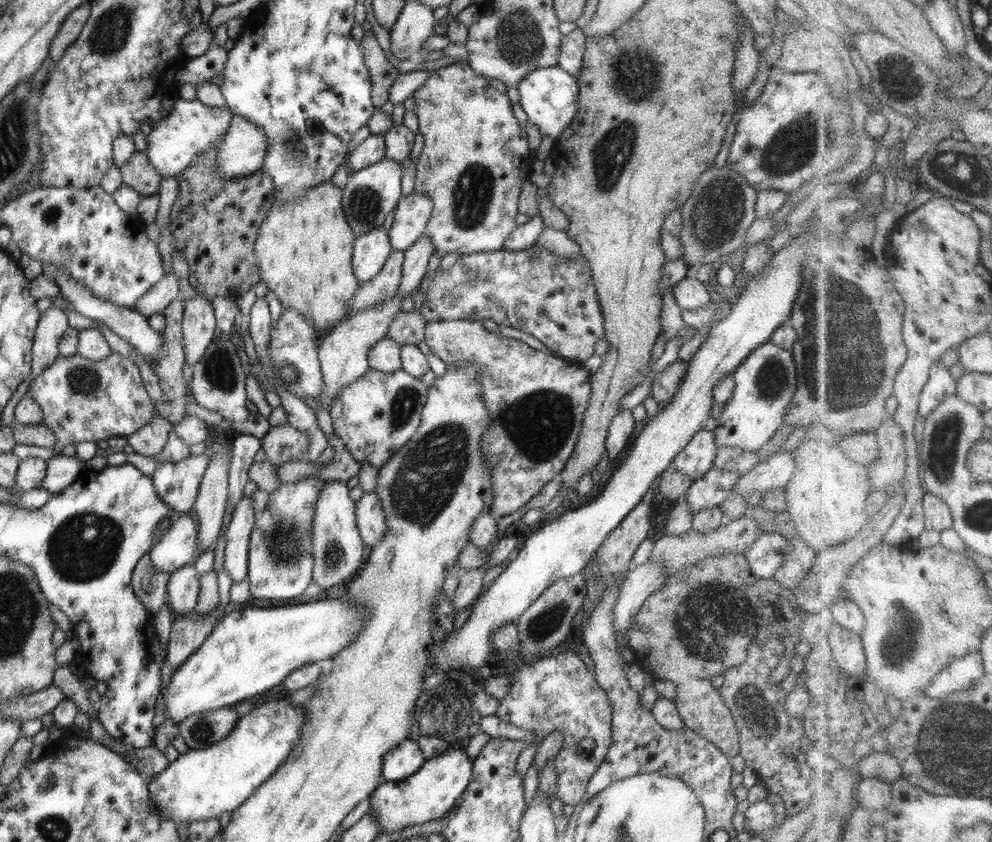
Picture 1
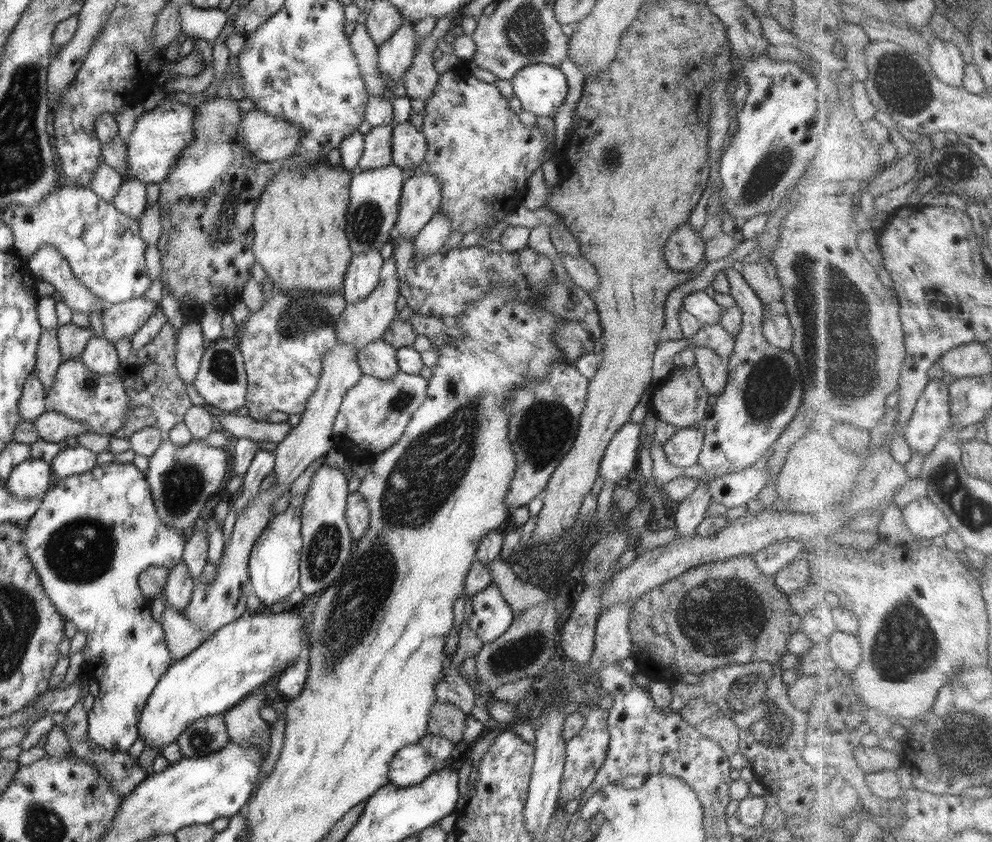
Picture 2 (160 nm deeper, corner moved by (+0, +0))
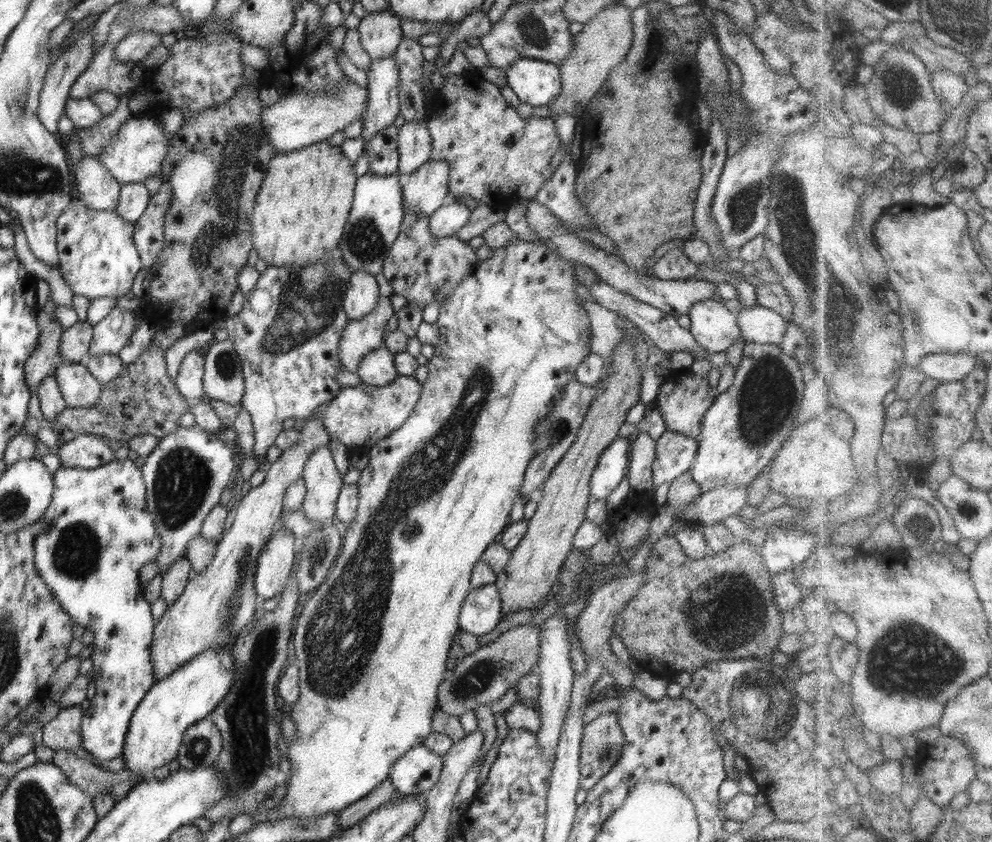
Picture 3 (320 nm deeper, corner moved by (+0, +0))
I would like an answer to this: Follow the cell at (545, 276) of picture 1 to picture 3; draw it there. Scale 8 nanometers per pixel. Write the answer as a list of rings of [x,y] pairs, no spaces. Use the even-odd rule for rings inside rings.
[[[405,208],[400,234],[383,262],[383,274],[393,288],[393,294],[406,297],[423,308],[433,300],[440,304],[480,262],[475,255],[476,249],[468,246],[466,241],[456,235],[434,236],[429,224],[429,217]]]

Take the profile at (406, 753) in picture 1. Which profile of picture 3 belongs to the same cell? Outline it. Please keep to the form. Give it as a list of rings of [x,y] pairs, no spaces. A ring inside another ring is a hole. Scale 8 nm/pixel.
[[[423,744],[407,750],[392,765],[389,778],[398,794],[426,794],[437,782],[443,767],[443,756]]]

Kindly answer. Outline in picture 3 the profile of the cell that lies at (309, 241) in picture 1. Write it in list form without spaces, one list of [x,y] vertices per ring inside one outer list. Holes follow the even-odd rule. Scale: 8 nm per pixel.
[[[322,141],[292,152],[275,153],[267,169],[249,222],[252,227],[253,248],[258,251],[259,258],[268,265],[285,267],[291,264],[309,265],[337,252],[354,198],[357,182],[354,163],[342,154],[340,147]]]

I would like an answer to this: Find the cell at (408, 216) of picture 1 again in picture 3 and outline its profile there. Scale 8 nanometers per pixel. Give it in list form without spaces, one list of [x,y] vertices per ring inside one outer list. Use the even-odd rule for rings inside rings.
[[[426,161],[402,183],[403,204],[406,209],[429,217],[436,212],[449,194],[449,164],[446,161]]]

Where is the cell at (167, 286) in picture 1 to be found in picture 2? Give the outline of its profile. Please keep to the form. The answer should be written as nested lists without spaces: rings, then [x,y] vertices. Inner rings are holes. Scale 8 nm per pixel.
[[[144,295],[126,302],[108,305],[103,312],[103,337],[113,344],[122,338],[130,339],[144,326],[158,307],[160,307],[158,303],[145,300]]]

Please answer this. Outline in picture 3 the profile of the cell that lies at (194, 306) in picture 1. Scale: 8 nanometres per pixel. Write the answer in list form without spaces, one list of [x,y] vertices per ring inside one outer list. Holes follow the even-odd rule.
[[[195,349],[189,352],[179,366],[178,374],[174,380],[179,393],[192,401],[201,400],[205,395],[203,387],[204,370],[203,350]]]

